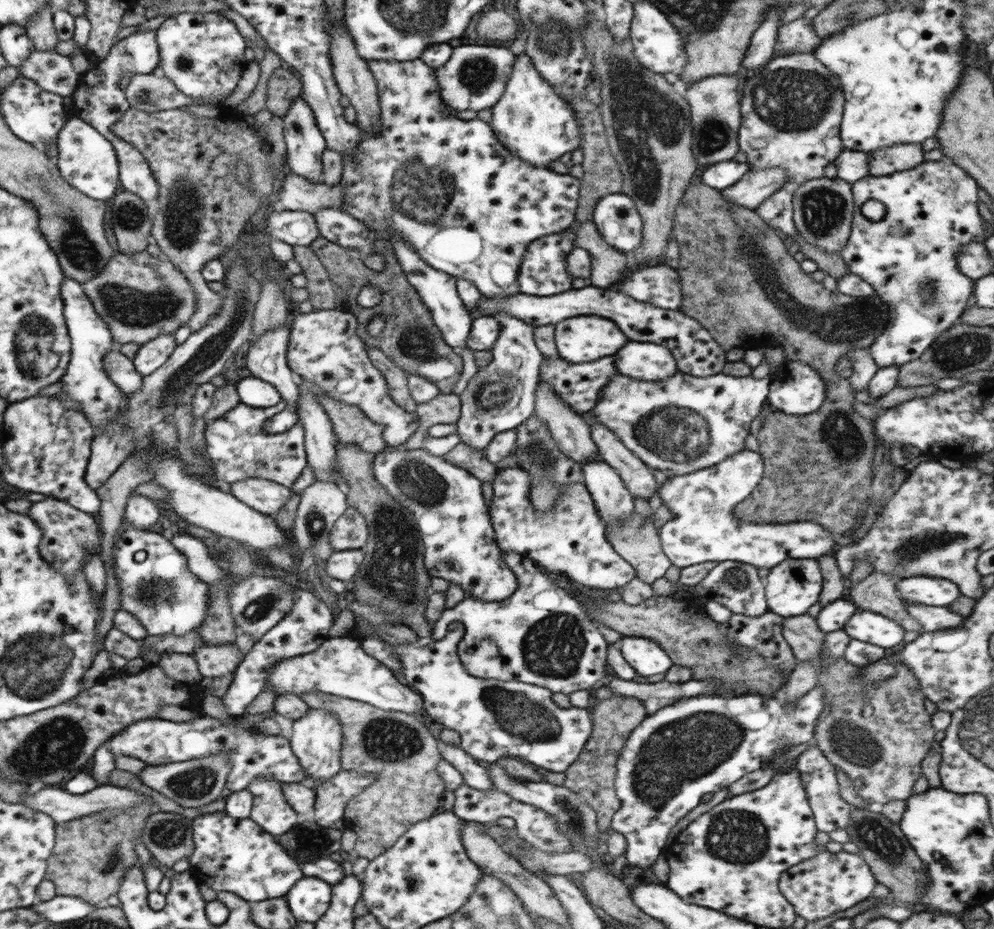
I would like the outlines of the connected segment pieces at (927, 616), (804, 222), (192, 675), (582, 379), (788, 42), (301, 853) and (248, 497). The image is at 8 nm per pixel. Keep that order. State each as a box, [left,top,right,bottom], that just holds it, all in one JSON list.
[[905,603,965,632],[793,178,855,254],[157,653,202,684],[539,355,618,414],[777,16,818,55],[276,818,343,864],[230,478,292,515]]

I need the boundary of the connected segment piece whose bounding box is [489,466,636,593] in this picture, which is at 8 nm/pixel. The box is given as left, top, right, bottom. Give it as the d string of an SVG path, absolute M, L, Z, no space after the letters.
M520 467L498 468L493 480L493 497L489 506L489 515L495 532L495 541L503 552L517 552L520 556L527 556L540 566L547 568L548 573L559 574L561 578L573 583L600 588L607 593L611 589L620 588L628 584L635 576L635 570L626 562L607 541L605 537L606 524L598 514L593 498L586 485L582 483L568 483L560 492L557 503L545 513L539 513L529 499L532 482L528 471Z

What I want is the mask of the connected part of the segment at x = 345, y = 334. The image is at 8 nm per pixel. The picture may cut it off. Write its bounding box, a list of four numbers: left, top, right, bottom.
[287,308,418,446]

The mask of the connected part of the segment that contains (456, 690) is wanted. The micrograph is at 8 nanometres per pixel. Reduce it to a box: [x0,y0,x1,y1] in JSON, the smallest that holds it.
[394,623,594,772]

